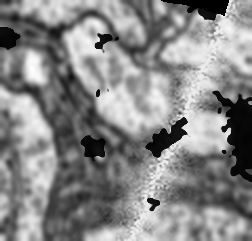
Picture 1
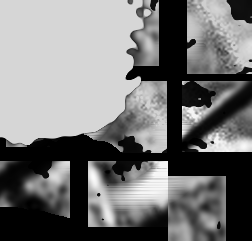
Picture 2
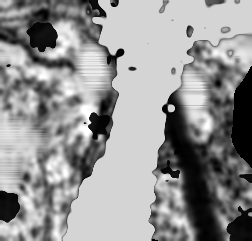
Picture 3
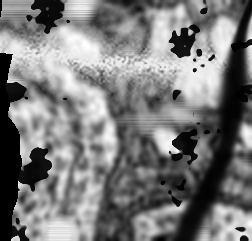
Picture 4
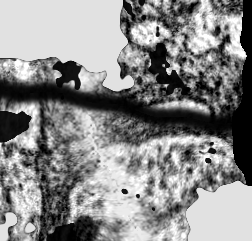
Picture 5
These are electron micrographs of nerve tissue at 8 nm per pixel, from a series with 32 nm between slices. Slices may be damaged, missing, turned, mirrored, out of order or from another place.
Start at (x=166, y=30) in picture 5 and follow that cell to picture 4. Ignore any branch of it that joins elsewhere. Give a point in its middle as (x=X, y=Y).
(x=223, y=34)

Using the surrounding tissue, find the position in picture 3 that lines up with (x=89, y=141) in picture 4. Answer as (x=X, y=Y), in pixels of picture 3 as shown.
(x=57, y=123)

